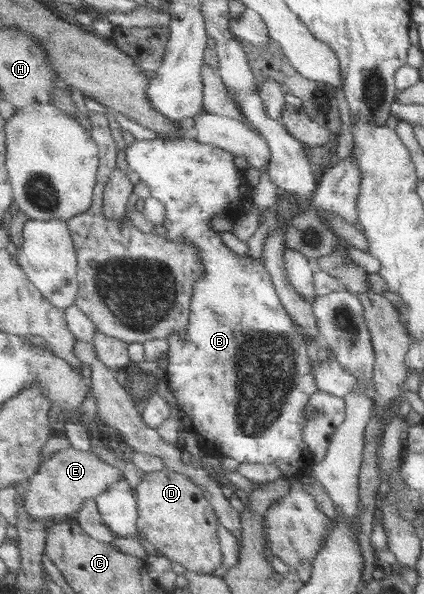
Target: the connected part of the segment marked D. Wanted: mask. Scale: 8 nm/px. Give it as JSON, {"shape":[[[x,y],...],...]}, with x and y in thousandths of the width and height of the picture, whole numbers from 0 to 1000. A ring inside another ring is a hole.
{"shape":[[[399,786],[342,796],[323,818],[330,852],[330,904],[380,936],[465,965],[502,965],[531,953],[517,884],[519,869],[474,818],[443,800]]]}

